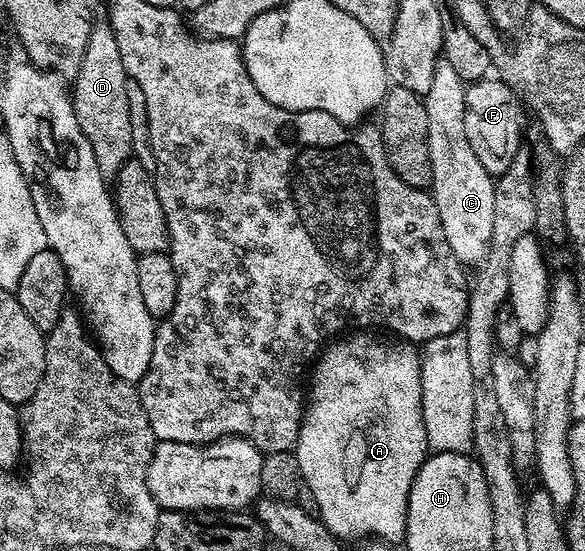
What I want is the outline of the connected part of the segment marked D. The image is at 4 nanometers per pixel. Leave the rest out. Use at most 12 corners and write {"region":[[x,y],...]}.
{"region":[[93,22],[70,87],[106,177],[133,158],[128,79],[111,25]]}

